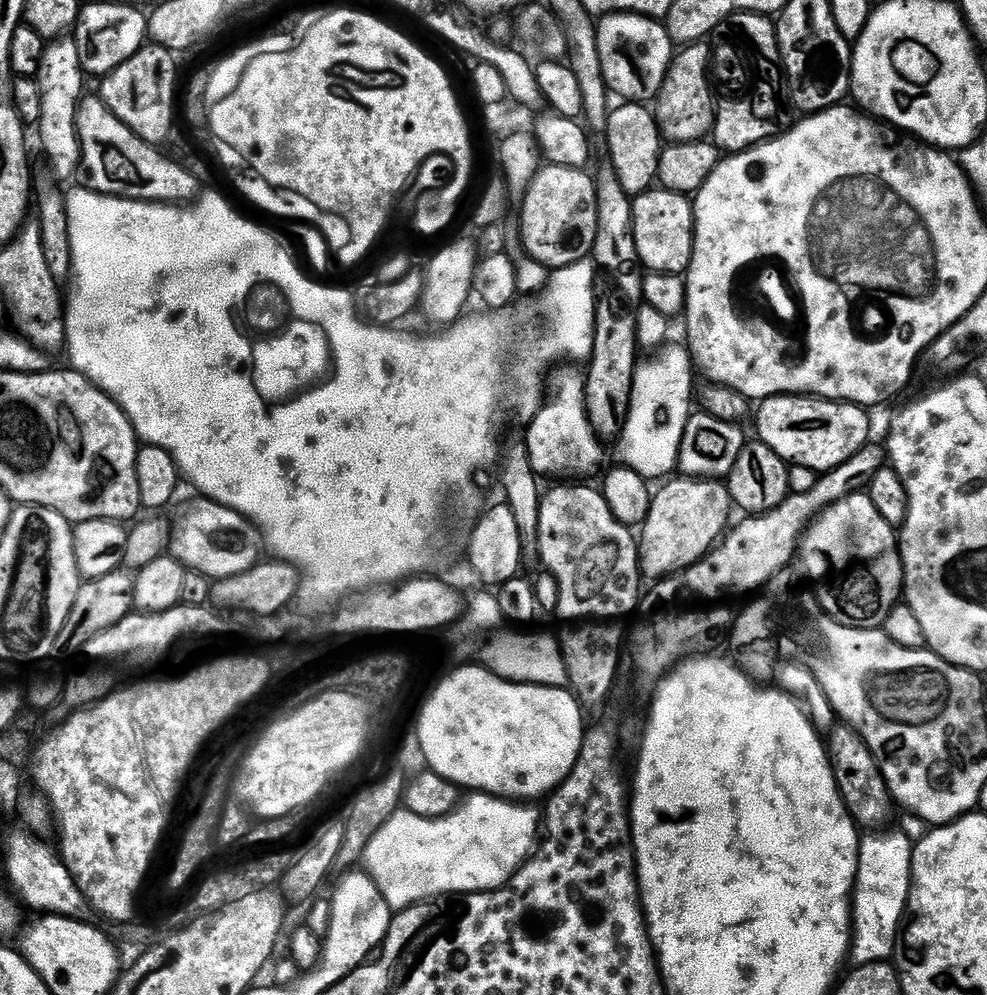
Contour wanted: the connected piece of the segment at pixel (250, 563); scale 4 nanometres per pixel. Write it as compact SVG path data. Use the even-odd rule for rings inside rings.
M207 498L195 499L181 510L176 525L170 528L170 554L179 564L183 564L185 569L200 572L202 575L207 576L209 580L215 582L242 574L253 568L255 564L261 563L261 539L258 537L257 529L249 524L245 516L230 510L226 506L216 504L213 500Z

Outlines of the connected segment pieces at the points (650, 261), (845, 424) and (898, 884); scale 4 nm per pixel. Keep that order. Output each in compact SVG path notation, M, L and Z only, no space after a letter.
M649 190L641 192L632 202L632 237L636 243L636 254L639 263L645 264L648 272L674 272L684 274L692 261L692 222L693 201L683 192L666 192Z
M797 394L794 396L769 396L768 399L759 401L757 408L760 409L757 412L755 409L754 420L756 416L755 435L758 439L766 446L770 446L770 450L774 450L774 454L778 454L783 460L787 460L789 465L806 466L818 474L842 466L842 462L846 462L846 458L858 454L858 450L862 450L870 440L868 431L871 430L872 424L868 421L867 414L864 413L867 411L858 404L821 400Z
M893 830L889 836L880 835L884 834L870 834L860 841L854 889L854 935L850 945L850 956L856 964L893 959L902 921L908 911L914 844L899 830Z

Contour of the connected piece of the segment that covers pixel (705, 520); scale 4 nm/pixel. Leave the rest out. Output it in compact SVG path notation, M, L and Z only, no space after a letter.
M707 478L679 479L669 479L669 484L653 495L648 517L638 532L640 570L653 582L676 574L672 572L683 573L705 559L718 537L725 533L728 515L734 512L732 498L723 483Z

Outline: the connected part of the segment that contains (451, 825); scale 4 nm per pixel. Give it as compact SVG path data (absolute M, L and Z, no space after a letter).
M487 794L469 796L472 797L469 800L467 797L455 812L441 820L427 820L413 812L397 810L388 819L386 826L382 826L382 830L378 830L374 838L370 838L362 864L367 876L386 898L389 908L403 910L433 898L447 897L449 894L492 892L496 888L503 888L529 857L538 840L538 812L536 816L532 809L535 807L521 806L519 803Z

